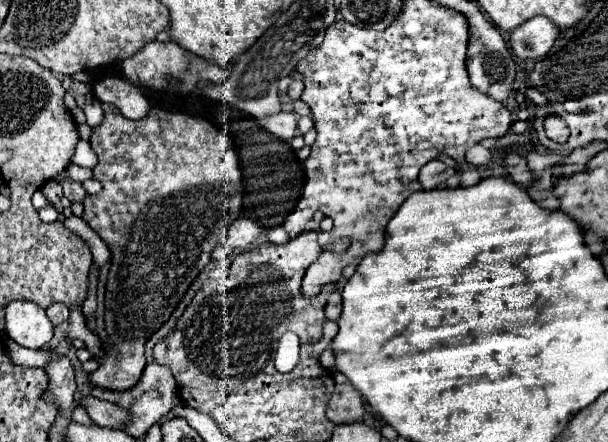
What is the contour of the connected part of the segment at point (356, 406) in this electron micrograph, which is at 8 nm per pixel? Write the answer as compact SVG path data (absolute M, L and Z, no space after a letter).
M348 382L340 384L326 408L328 420L332 420L334 424L358 422L362 420L362 414L364 414L364 404L360 392L356 392L356 388L352 388L352 384Z

